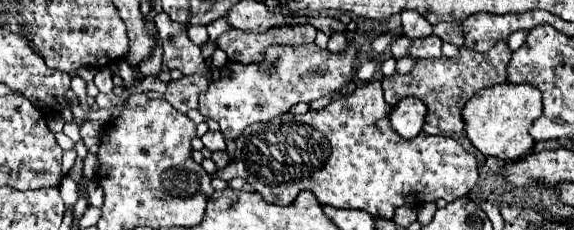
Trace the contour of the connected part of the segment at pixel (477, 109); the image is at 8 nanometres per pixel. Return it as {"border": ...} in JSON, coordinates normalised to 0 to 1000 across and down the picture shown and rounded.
{"border":[[[875,361],[850,387],[836,387],[805,474],[805,517],[812,535],[808,570],[822,630],[843,665],[871,691],[902,691],[930,639],[923,596],[927,526],[944,500],[944,404],[934,378]]]}

